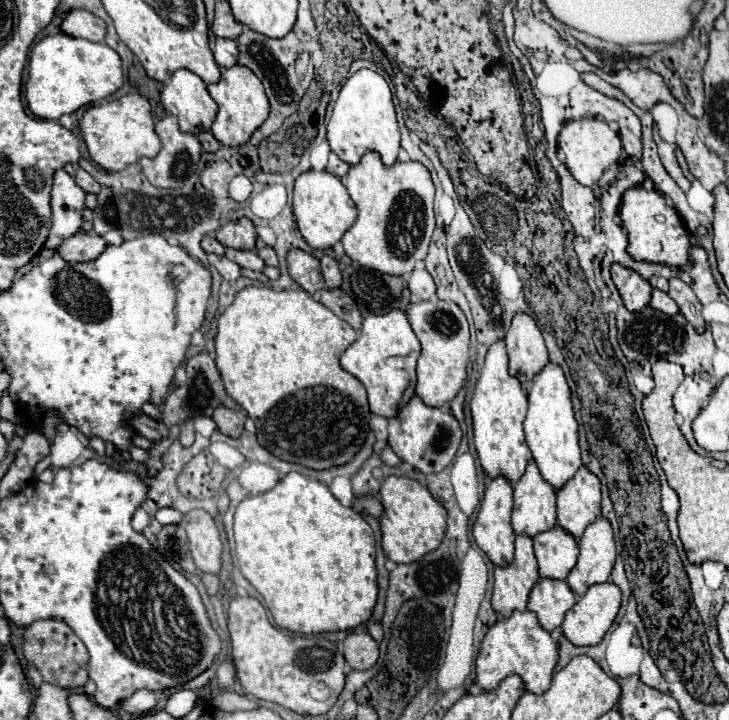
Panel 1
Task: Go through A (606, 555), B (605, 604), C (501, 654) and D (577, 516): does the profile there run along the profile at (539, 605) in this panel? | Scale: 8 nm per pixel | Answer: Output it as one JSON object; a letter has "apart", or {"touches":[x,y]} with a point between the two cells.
{"A":{"touches":[571,588]},"B":{"touches":[567,611]},"C":{"touches":[539,620]},"D":"apart"}

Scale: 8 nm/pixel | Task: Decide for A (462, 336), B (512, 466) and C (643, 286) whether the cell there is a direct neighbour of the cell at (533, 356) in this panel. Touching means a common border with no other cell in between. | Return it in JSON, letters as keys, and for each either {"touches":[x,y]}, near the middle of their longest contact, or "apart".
{"A":"apart","B":{"touches":[508,365]},"C":"apart"}

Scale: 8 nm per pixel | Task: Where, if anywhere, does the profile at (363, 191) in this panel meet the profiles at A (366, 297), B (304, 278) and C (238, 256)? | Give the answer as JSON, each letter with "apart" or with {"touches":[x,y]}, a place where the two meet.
{"A":{"touches":[377,269]},"B":"apart","C":"apart"}

